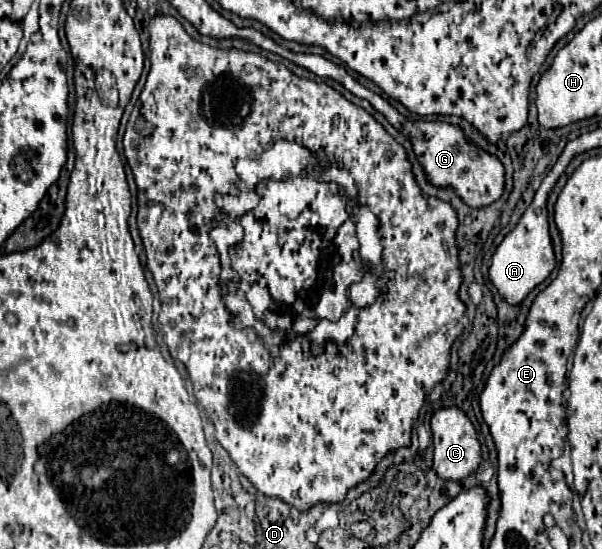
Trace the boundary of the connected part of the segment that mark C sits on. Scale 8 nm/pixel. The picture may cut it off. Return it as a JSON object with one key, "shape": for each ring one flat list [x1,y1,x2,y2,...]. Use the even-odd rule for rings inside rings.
{"shape":[[457,406,441,408,431,416,431,432,433,432,433,468,443,480,463,480,469,476,481,462,481,446,477,440,477,432,471,420]]}

